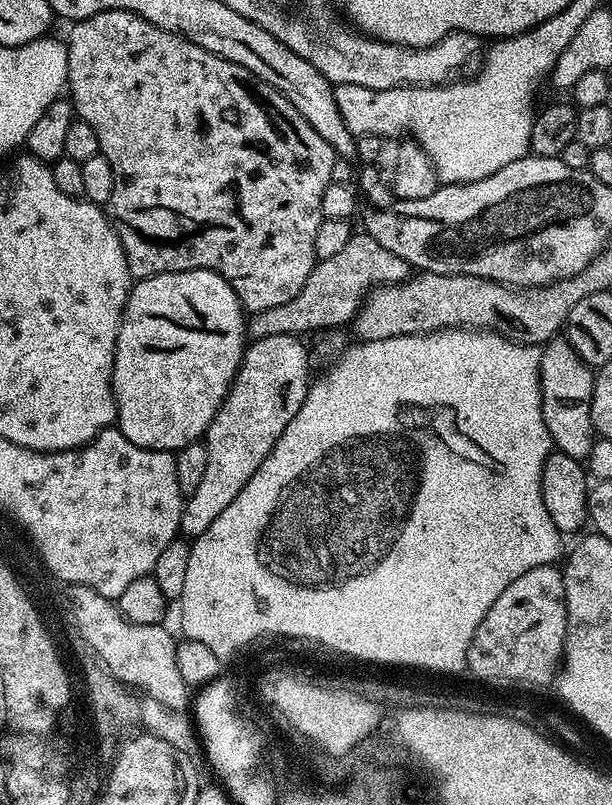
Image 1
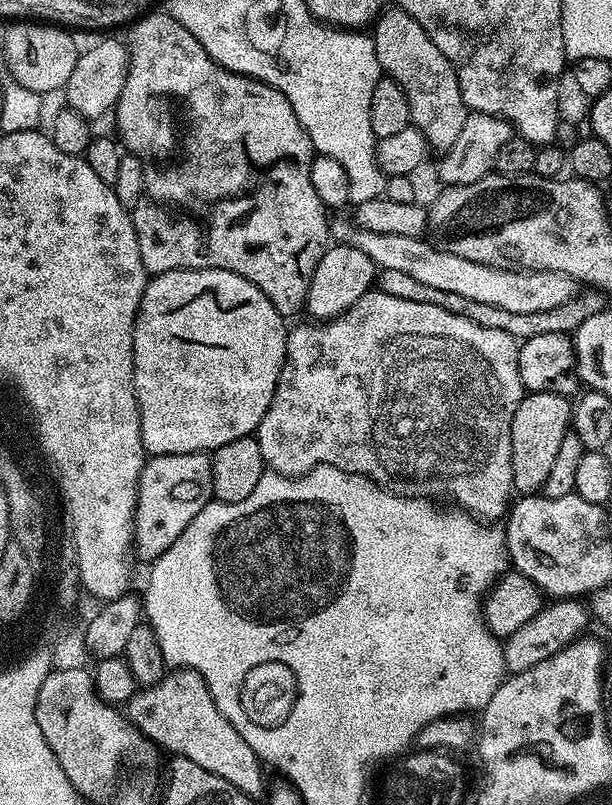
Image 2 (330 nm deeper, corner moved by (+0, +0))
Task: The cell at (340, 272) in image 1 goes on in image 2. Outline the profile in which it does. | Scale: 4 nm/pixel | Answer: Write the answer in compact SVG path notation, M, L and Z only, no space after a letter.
M379 269L374 281L375 287L386 294L394 294L394 298L406 298L406 302L426 302L434 306L442 306L442 310L450 310L450 314L458 314L462 318L470 318L478 322L478 326L486 326L490 330L502 330L513 336L518 342L538 338L538 334L575 333L580 325L582 311L576 304L564 304L561 308L541 307L538 314L514 314L510 310L498 310L498 306L488 306L482 302L472 302L470 298L462 298L459 294L450 294L450 290L438 290L435 286L425 286L418 278L410 278L402 270Z

